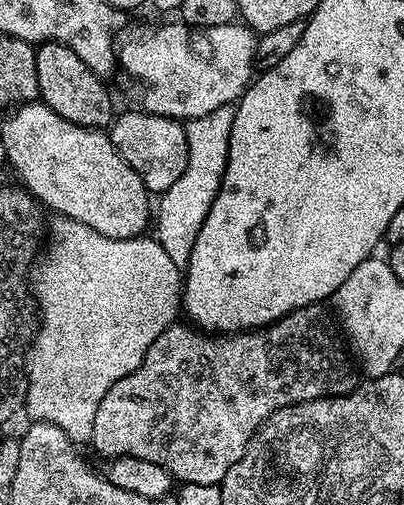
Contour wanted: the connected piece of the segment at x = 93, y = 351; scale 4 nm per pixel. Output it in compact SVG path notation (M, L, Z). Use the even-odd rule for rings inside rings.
M58 216L53 220L55 222L48 226L48 241L44 246L44 253L35 261L28 279L40 321L38 333L35 334L34 341L28 351L28 377L26 379L26 405L24 410L27 415L31 414L31 419L34 422L52 424L65 432L71 442L86 444L89 443L92 436L92 423L96 420L96 408L100 408L100 400L104 400L105 394L110 391L112 384L116 384L116 380L120 380L136 368L140 368L152 340L156 340L156 336L160 336L160 332L164 332L169 326L175 325L177 318L174 317L180 314L183 309L184 274L179 266L172 264L168 252L164 252L164 248L158 243L157 237L143 237L141 239L141 242L143 241L142 246L134 246L138 244L133 238L109 238L100 232L96 232L96 228L88 228L88 224L80 224L71 218Z

